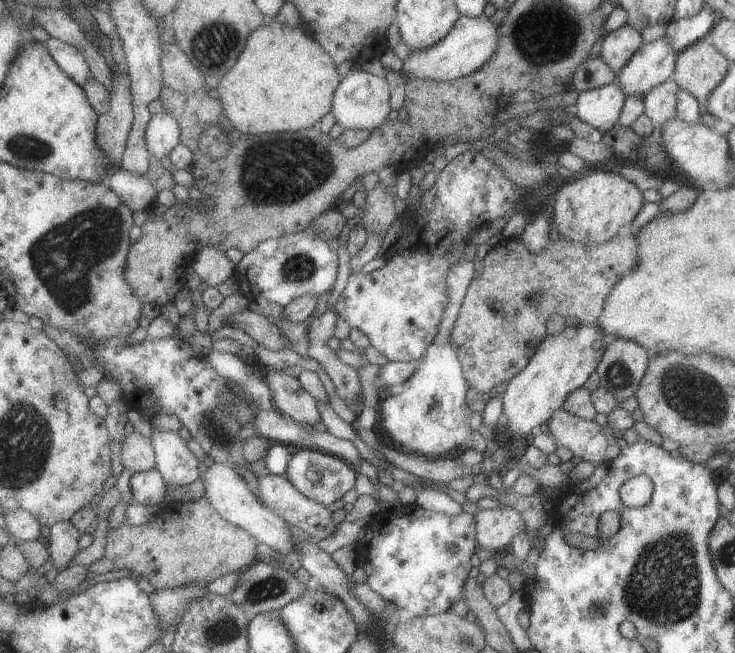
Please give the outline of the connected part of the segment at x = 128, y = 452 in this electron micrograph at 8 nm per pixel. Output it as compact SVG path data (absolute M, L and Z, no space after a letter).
M135 430L132 434L128 434L123 445L123 460L126 469L134 474L155 470L158 462L153 438L148 438Z

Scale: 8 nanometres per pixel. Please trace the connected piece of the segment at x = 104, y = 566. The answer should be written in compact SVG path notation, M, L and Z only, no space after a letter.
M209 496L187 504L176 504L156 522L141 526L125 524L111 530L104 558L91 566L92 579L103 573L127 569L147 577L156 590L177 590L192 584L210 585L236 572L245 572L258 561L260 542L250 532L229 522L213 506Z

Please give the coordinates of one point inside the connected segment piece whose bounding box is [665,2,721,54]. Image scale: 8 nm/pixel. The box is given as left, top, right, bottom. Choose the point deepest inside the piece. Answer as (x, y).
(682, 33)

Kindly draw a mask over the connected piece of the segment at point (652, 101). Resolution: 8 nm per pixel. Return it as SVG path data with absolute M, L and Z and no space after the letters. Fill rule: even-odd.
M671 78L652 88L645 96L645 114L655 126L677 117L679 85Z

